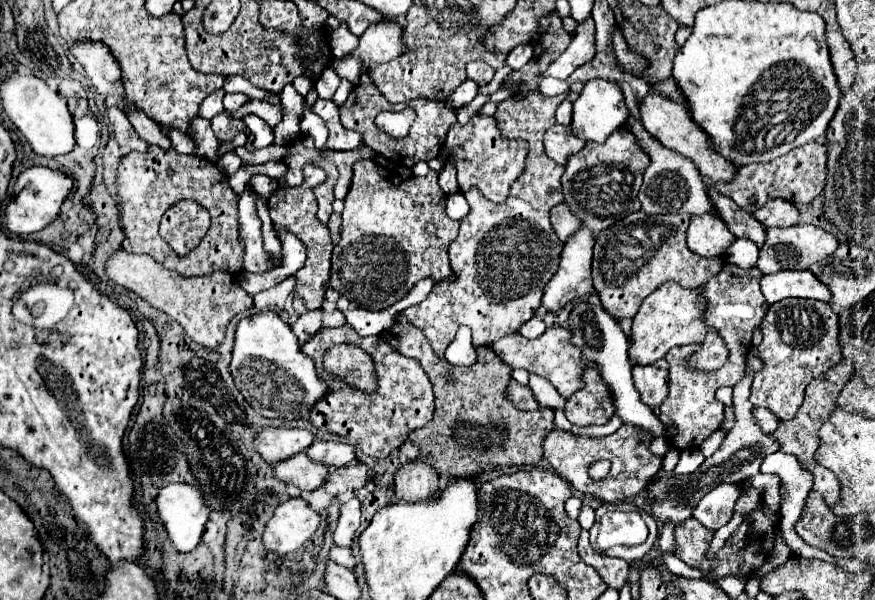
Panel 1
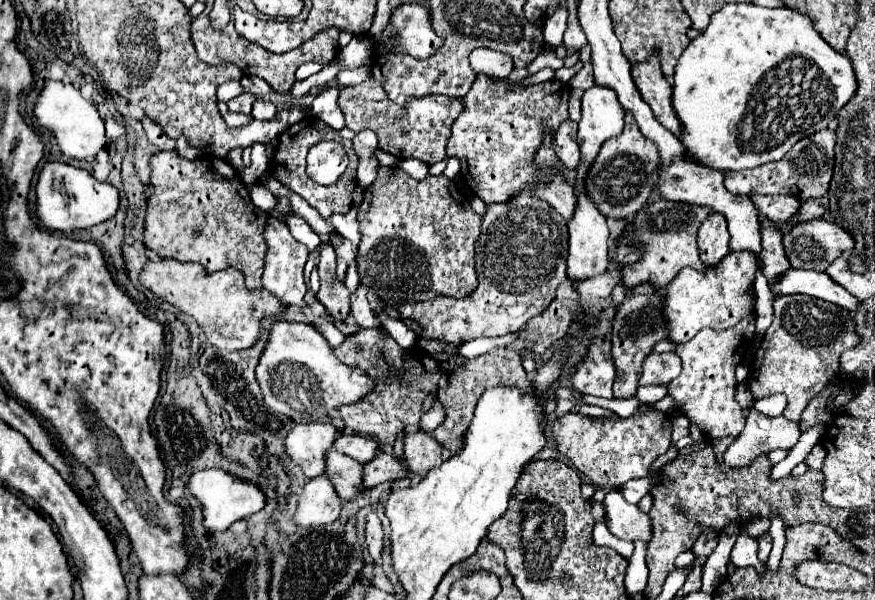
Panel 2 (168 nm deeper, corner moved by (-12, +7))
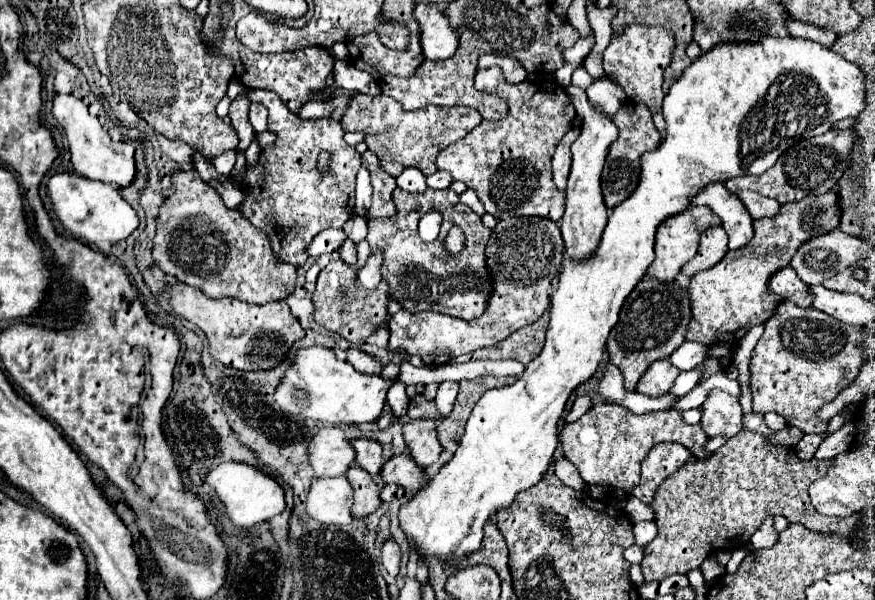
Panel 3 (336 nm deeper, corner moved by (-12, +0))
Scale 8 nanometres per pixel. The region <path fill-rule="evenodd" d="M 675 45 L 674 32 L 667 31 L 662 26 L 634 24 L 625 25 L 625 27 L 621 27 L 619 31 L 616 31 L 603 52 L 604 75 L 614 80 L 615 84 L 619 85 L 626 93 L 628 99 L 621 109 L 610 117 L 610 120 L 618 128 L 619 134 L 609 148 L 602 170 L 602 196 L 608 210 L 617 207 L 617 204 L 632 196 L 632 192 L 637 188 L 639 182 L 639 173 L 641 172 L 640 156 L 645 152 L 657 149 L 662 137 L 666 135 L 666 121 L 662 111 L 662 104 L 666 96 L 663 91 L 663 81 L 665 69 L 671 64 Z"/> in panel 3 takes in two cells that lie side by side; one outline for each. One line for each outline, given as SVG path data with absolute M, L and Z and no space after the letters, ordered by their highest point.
M634 24L625 25L616 31L603 52L604 75L622 88L628 101L649 107L653 123L662 137L666 135L666 121L662 111L666 96L663 91L664 72L671 64L675 45L674 32L667 31L662 26Z
M625 101L621 109L611 115L610 120L618 128L619 134L609 148L602 170L602 196L608 210L617 207L617 204L632 196L632 192L637 188L639 182L640 156L645 152L657 149L658 144L662 141L662 136L655 127L651 112L646 104Z

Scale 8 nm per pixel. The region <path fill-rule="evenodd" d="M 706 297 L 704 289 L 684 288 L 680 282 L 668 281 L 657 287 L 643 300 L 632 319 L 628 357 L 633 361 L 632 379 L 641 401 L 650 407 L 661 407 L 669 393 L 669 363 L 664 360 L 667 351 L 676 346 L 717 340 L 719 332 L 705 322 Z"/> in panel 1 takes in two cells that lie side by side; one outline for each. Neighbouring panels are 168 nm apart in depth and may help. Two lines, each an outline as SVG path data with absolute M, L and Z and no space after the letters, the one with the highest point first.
M668 281L657 287L643 300L635 317L632 319L631 340L628 357L633 364L653 364L664 359L667 351L676 346L717 340L719 332L705 322L706 297L704 289L684 288L680 282Z
M657 360L653 364L632 365L632 379L641 401L650 407L661 407L669 393L669 363Z

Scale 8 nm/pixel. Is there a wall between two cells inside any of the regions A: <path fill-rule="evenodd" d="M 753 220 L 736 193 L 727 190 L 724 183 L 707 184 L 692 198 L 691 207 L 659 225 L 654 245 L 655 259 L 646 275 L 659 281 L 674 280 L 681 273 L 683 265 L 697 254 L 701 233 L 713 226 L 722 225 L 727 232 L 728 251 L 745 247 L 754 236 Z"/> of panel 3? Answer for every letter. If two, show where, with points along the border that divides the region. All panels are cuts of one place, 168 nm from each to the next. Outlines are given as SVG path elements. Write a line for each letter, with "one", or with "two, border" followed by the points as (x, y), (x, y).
A: two, border (692, 205), (707, 206), (720, 219), (722, 224)

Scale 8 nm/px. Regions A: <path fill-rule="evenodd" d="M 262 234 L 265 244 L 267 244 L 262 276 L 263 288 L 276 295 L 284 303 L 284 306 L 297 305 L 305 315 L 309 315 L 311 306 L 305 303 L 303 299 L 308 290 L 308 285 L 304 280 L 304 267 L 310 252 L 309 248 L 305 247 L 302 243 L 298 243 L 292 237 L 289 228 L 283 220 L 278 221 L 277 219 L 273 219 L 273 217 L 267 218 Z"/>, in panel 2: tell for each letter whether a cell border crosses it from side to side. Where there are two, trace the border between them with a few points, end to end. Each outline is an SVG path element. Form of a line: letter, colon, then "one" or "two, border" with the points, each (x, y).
A: one

